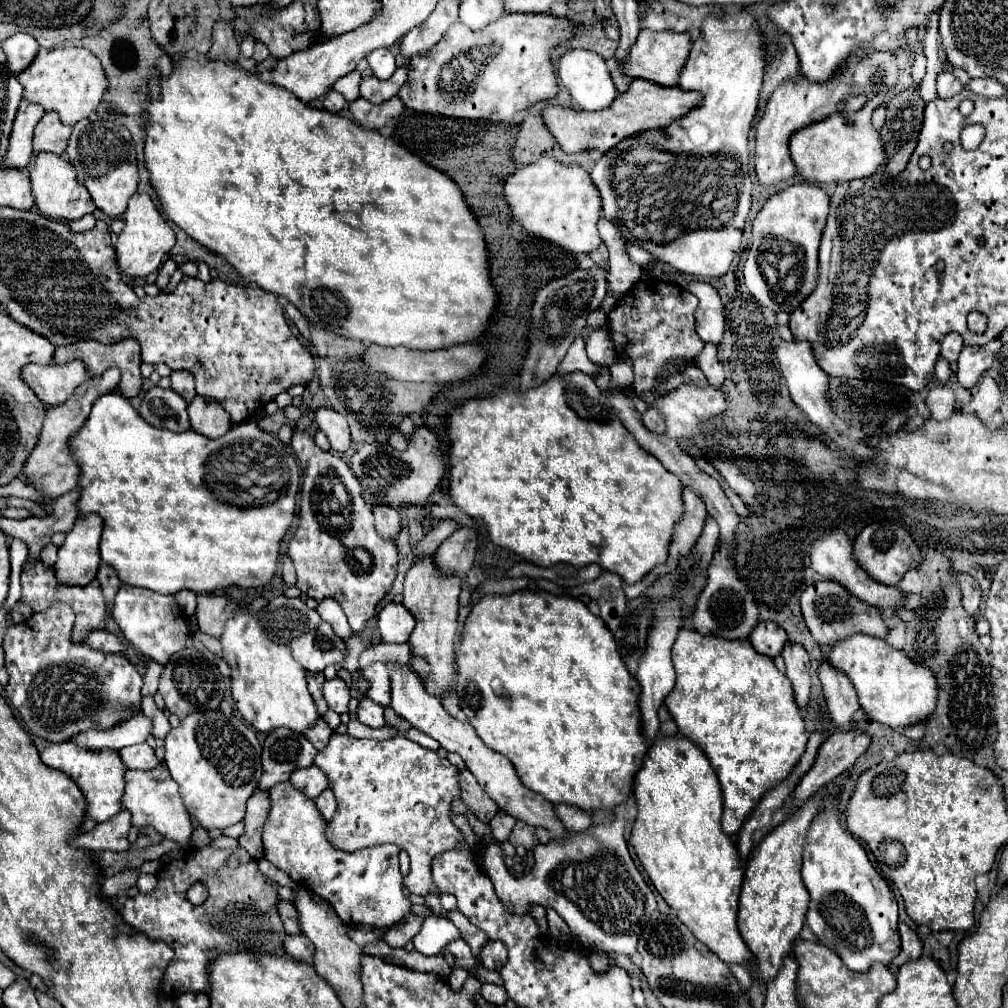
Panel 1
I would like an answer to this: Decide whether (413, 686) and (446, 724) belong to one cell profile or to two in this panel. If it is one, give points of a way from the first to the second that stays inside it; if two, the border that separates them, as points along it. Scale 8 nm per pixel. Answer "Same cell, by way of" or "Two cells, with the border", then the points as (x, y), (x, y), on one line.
Same cell, by way of (429, 704)

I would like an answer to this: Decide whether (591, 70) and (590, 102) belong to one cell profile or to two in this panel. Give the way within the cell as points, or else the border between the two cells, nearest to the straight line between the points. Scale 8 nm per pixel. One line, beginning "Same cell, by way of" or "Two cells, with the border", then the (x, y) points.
Same cell, by way of (596, 85)

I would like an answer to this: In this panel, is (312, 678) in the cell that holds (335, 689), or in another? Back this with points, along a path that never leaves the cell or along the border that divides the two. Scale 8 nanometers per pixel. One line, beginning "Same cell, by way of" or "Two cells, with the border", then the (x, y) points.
Two cells, with the border (326, 681), (324, 682), (322, 692), (325, 701), (329, 706), (329, 709)

